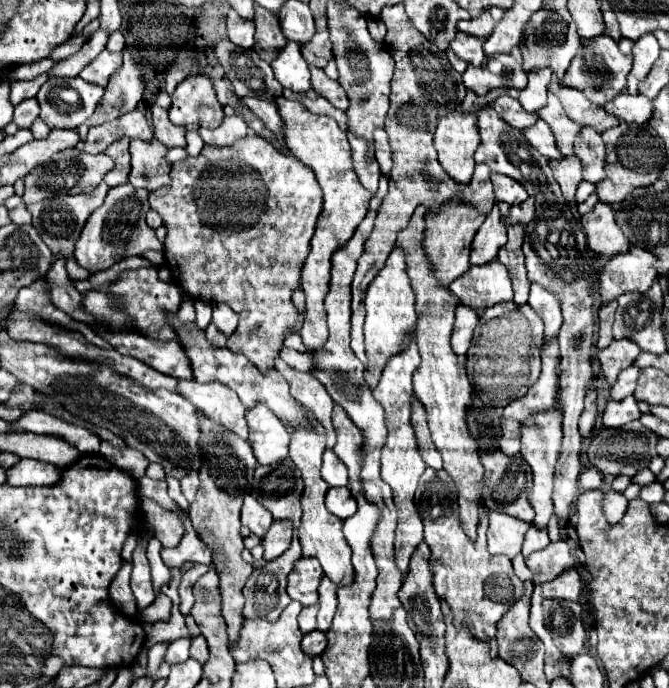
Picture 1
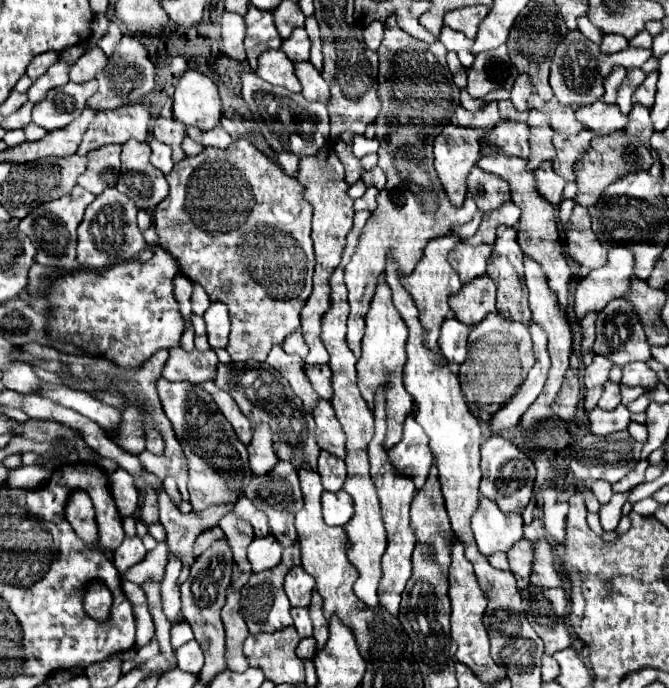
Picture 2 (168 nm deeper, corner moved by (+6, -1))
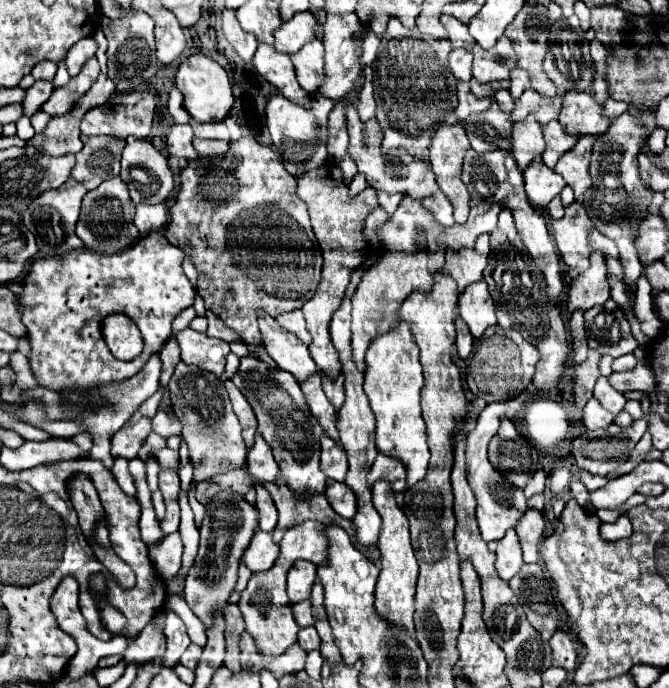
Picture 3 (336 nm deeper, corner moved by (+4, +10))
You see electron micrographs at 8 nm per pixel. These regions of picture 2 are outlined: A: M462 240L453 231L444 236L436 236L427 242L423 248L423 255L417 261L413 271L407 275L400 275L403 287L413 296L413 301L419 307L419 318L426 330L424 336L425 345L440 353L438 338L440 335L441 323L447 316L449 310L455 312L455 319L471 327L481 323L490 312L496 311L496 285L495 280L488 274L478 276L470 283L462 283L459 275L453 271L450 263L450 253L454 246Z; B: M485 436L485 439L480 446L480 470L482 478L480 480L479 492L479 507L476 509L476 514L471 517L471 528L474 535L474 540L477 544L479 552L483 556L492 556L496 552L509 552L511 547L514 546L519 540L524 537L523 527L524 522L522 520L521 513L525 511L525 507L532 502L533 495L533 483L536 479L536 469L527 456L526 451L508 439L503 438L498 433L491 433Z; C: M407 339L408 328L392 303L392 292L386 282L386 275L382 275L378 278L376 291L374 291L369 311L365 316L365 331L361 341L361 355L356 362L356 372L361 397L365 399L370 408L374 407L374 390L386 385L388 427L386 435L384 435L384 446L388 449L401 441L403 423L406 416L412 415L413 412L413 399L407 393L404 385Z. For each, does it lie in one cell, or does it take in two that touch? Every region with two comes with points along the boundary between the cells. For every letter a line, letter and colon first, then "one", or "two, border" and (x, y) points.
A: two, border (462, 283), (447, 298), (450, 308)
B: two, border (480, 496), (483, 495), (492, 499), (503, 512), (518, 512), (520, 514)
C: one

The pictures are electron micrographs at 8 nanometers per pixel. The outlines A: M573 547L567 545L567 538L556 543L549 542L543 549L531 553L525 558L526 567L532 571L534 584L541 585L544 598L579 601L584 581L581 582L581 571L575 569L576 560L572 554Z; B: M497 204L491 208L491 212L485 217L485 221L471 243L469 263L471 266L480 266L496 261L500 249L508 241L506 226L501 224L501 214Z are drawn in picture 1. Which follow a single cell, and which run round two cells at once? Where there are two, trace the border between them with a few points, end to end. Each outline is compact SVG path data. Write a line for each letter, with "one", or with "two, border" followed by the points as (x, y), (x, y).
A: two, border (574, 567), (563, 570), (555, 578), (539, 584)
B: one

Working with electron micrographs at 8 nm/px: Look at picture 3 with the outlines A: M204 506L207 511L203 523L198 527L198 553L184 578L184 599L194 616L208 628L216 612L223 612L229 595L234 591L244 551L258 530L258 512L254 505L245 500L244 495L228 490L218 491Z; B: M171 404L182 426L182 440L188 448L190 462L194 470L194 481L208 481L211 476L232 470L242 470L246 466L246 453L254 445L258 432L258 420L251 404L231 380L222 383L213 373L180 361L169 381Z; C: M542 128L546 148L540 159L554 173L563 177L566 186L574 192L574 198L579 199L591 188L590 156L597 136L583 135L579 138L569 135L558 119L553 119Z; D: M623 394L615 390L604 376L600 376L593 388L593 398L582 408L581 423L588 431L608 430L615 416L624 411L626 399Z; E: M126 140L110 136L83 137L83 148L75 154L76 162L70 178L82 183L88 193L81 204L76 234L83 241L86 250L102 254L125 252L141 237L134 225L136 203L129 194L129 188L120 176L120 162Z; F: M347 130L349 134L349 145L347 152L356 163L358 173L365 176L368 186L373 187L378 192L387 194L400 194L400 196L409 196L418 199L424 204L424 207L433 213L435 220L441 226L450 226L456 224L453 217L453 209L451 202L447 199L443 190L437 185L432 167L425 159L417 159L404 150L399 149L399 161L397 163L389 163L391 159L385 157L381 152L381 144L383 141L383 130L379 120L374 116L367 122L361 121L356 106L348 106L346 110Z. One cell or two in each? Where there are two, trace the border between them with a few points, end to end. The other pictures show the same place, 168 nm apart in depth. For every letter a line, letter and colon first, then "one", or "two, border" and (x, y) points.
A: one
B: two, border (223, 383), (232, 406), (232, 411), (240, 424), (241, 438), (247, 448)
C: two, border (579, 138), (556, 161), (553, 169)
D: two, border (593, 398), (604, 408), (614, 416)
E: two, border (119, 176), (113, 175), (88, 191)
F: one

